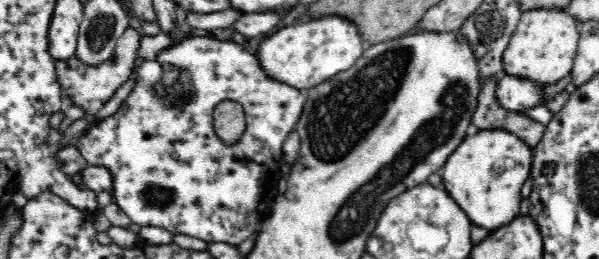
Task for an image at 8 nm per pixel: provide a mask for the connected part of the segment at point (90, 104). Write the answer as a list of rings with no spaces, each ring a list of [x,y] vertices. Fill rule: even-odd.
[[[128,26],[118,38],[112,58],[97,67],[86,66],[75,55],[65,61],[55,60],[56,74],[61,86],[62,96],[72,98],[74,106],[84,108],[87,117],[92,117],[107,101],[114,97],[117,89],[122,87],[133,75],[139,59],[140,41],[142,41],[140,33]]]

